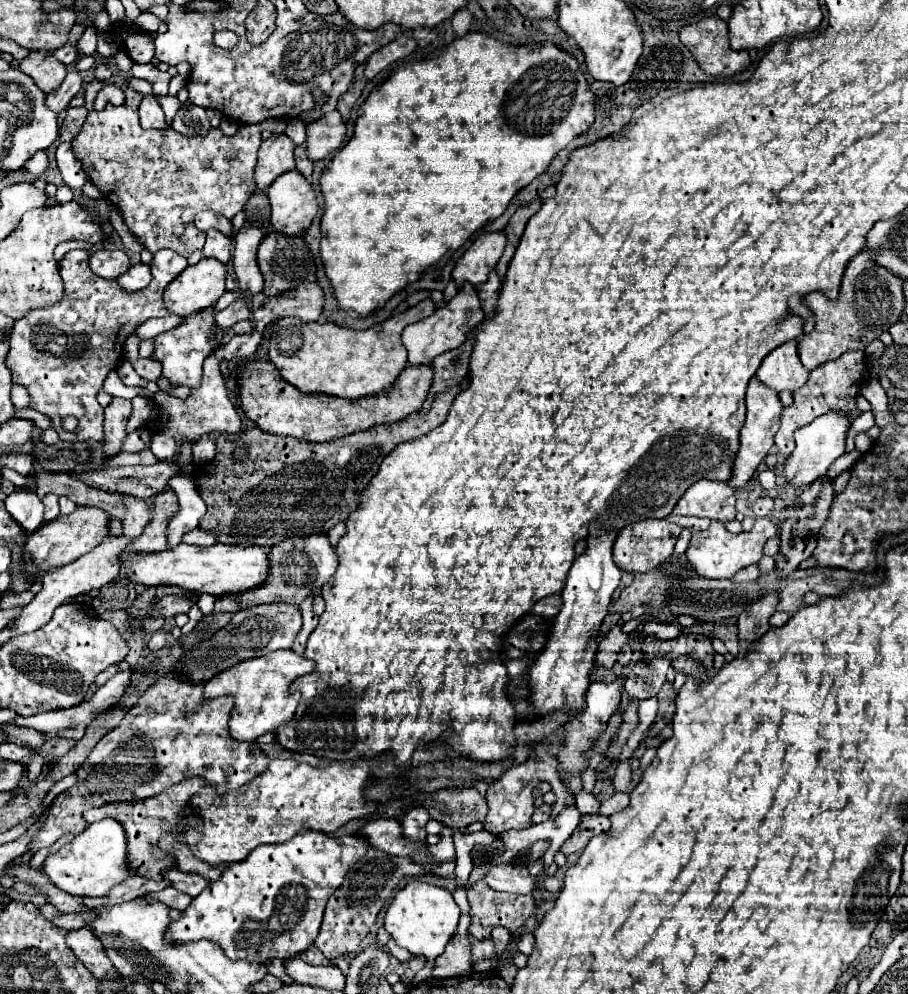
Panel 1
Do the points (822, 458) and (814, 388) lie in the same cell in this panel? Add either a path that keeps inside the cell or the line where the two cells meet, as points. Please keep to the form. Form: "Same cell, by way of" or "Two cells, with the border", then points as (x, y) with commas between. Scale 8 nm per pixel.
Two cells, with the border (784, 458), (790, 456), (795, 448), (794, 432), (802, 426), (807, 426), (816, 418), (827, 414), (829, 411), (836, 411), (844, 413), (851, 421)

